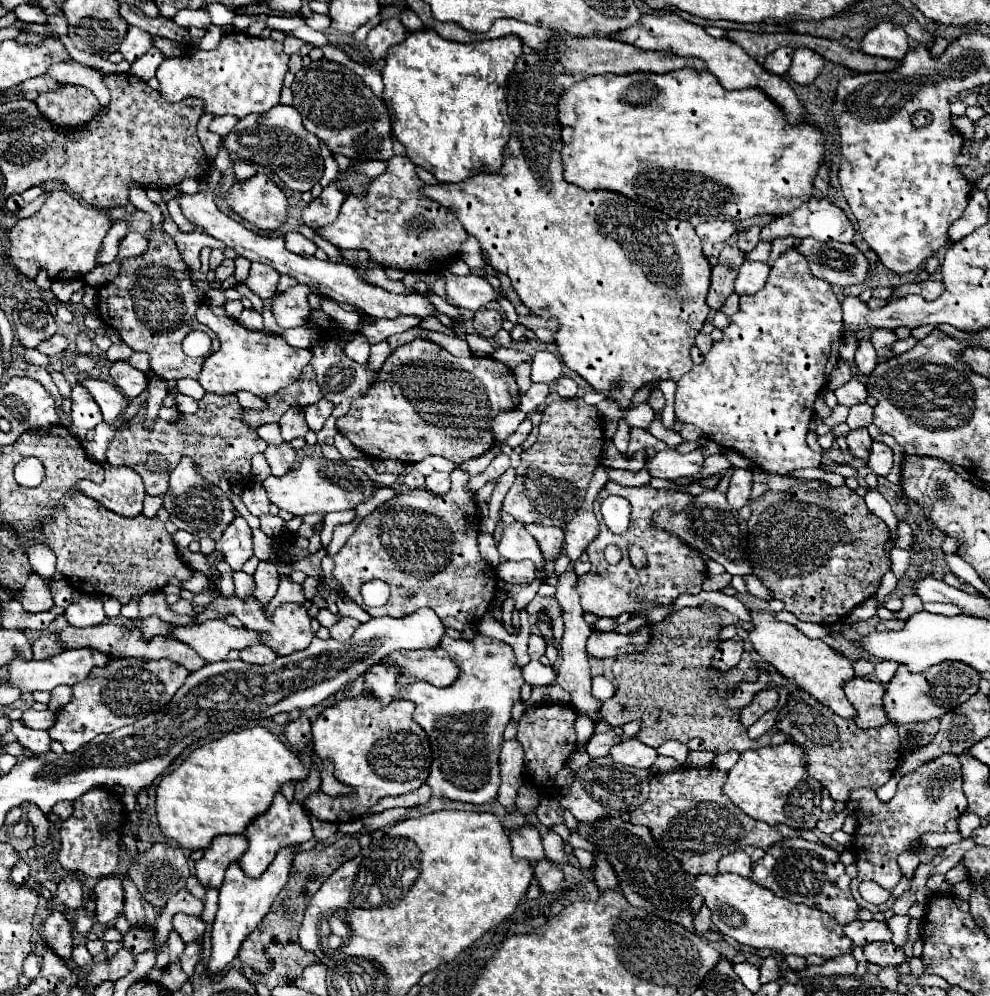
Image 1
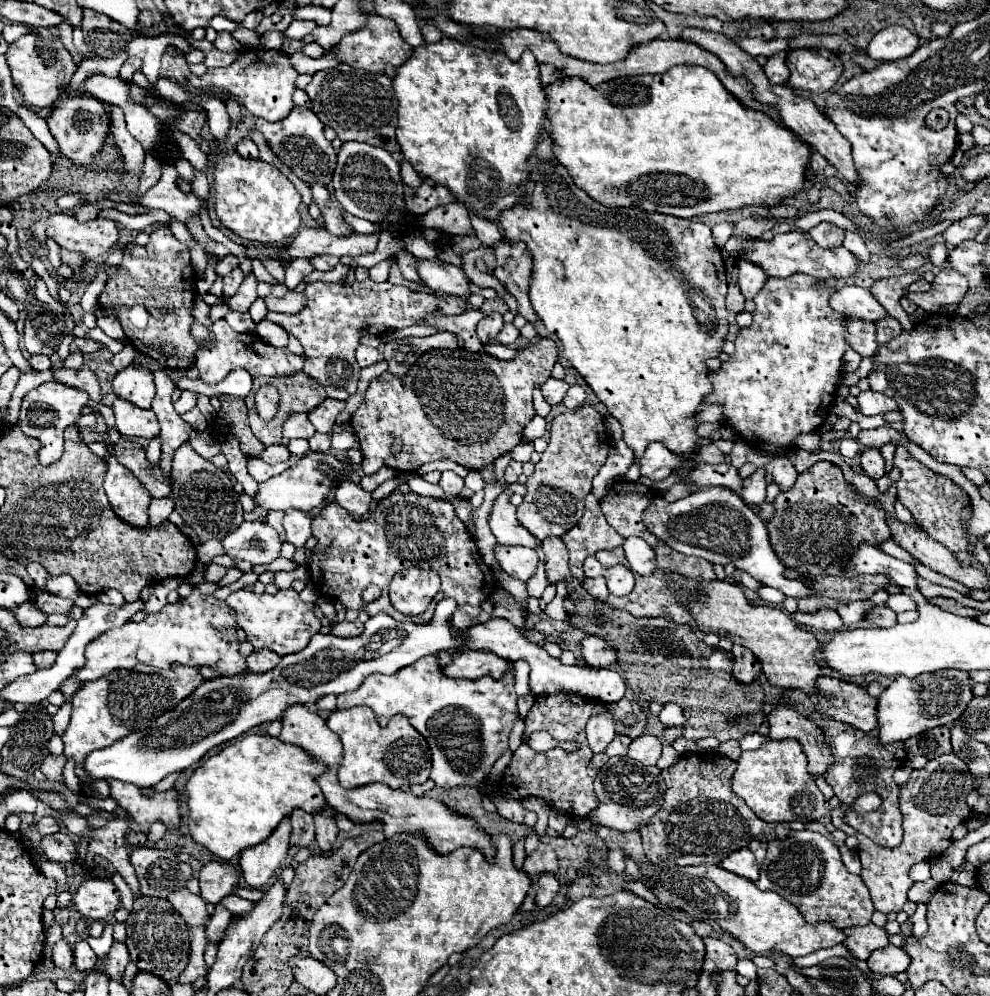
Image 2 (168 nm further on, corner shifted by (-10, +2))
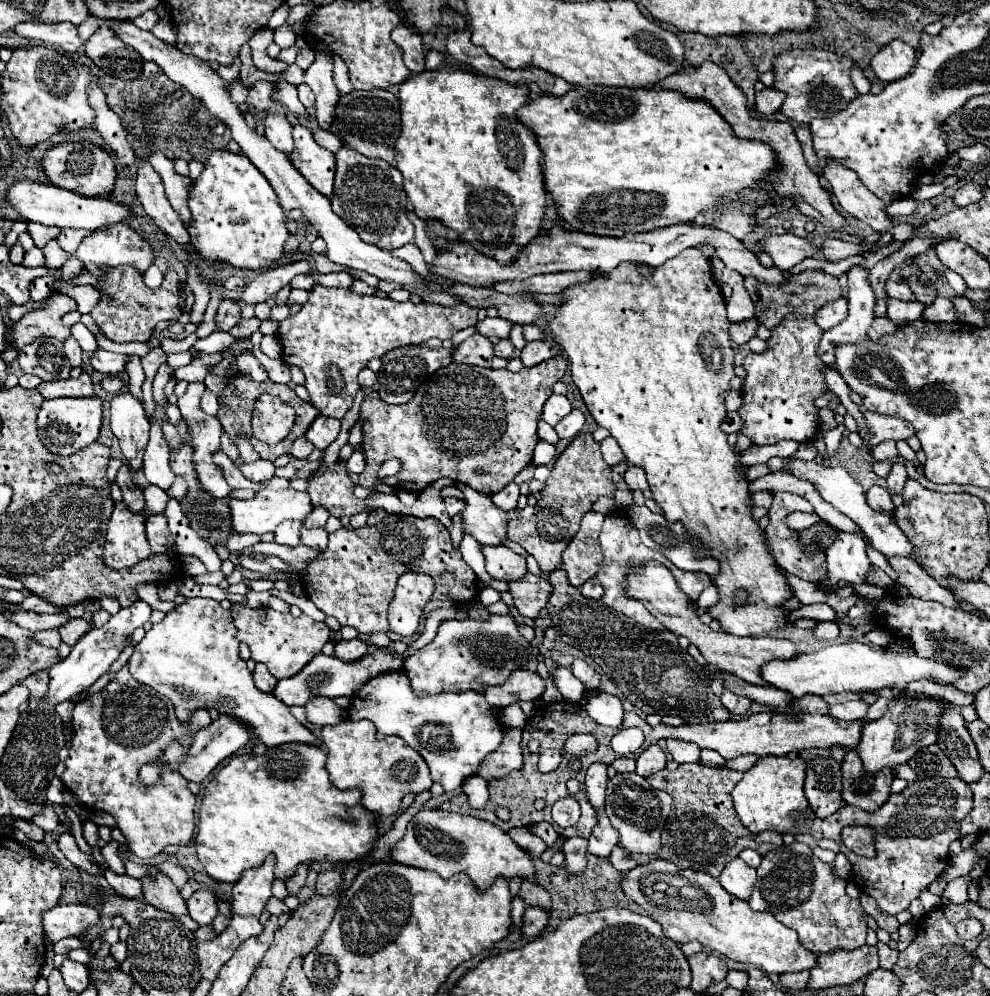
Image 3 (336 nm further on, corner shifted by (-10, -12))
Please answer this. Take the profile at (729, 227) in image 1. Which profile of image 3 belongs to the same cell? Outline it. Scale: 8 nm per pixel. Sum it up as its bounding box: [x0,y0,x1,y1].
[756,233,818,271]

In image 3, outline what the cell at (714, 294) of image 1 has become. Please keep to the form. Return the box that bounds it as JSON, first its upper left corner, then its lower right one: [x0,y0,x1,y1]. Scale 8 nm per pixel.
[730,319,758,345]

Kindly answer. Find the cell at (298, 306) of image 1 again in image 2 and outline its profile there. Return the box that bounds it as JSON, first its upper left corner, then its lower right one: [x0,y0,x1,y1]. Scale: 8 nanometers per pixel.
[266,289,304,315]

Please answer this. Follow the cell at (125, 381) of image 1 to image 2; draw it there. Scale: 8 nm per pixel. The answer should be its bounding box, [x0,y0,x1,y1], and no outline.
[112,367,154,409]

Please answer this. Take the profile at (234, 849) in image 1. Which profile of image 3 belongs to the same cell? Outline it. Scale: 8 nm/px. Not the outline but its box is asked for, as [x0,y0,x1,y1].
[188,889,218,925]

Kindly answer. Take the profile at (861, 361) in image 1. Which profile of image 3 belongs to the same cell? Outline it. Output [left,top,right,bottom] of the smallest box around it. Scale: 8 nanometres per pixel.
[818,267,874,365]

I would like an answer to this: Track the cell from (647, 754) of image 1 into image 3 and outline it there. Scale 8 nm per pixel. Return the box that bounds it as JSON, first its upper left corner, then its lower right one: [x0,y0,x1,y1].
[636,745,666,777]

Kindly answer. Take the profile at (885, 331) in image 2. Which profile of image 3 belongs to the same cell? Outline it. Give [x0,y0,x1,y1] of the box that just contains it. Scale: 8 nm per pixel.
[868,317,896,339]

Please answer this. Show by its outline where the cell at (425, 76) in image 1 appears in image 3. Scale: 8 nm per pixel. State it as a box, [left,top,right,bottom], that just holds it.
[396,69,546,263]

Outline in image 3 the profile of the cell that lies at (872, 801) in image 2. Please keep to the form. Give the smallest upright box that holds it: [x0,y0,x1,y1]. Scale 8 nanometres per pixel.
[822,777,972,915]

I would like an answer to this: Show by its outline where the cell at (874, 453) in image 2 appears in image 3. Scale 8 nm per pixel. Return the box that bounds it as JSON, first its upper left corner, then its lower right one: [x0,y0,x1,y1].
[868,485,894,511]

